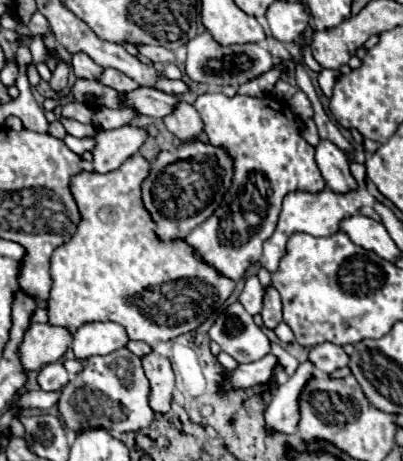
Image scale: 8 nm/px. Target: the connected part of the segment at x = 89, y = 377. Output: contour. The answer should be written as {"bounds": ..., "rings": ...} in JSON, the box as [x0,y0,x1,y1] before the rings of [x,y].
{"bounds":[57,348,153,434],"rings":[[[127,348],[115,350],[107,356],[89,358],[85,368],[77,376],[73,376],[67,386],[63,386],[57,406],[63,416],[65,428],[71,434],[99,426],[115,432],[135,432],[147,428],[153,422],[147,376],[141,368],[139,356],[135,356]]]}

